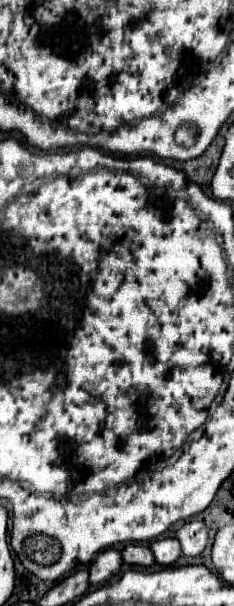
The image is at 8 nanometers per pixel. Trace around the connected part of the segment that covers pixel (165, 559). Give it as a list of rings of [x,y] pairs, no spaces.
[[[163,538],[163,540],[157,540],[153,546],[151,546],[153,554],[155,554],[155,560],[163,566],[169,566],[173,564],[179,556],[181,556],[181,544],[177,538]]]

